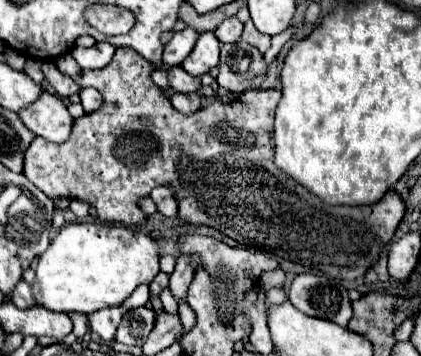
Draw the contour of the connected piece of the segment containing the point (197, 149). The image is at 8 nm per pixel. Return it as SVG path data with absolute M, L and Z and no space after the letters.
M129 46L117 48L113 60L101 70L81 70L71 54L57 58L55 64L81 88L97 88L105 104L97 112L77 118L69 140L63 144L51 144L37 136L25 154L23 174L49 198L69 198L91 204L97 208L97 216L103 222L123 222L127 226L143 224L145 214L137 206L137 200L149 196L149 190L155 186L169 186L179 202L179 220L211 226L239 244L265 248L279 258L303 264L327 276L357 280L377 262L405 214L403 198L395 190L389 190L379 202L361 208L327 204L325 218L325 202L289 178L273 162L273 118L281 90L249 90L235 96L233 104L213 102L191 116L183 116L173 110L169 98L165 98L163 90L151 80L153 66Z

